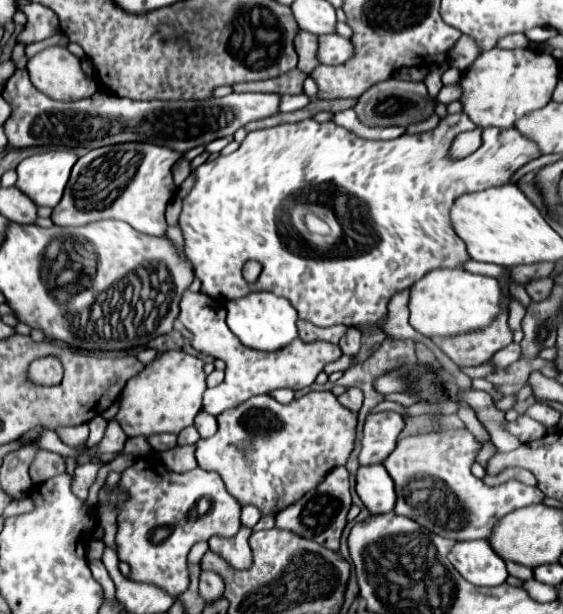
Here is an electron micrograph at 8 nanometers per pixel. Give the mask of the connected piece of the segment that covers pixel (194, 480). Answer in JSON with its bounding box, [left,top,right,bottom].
[115,457,241,597]

